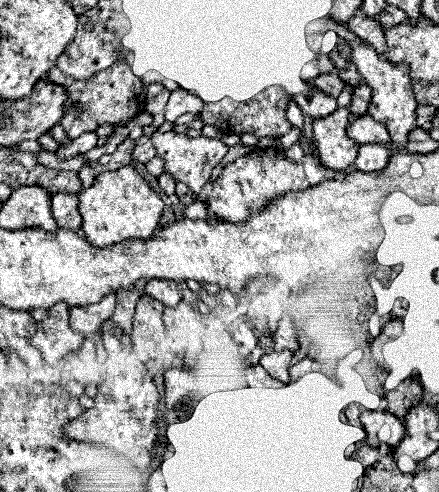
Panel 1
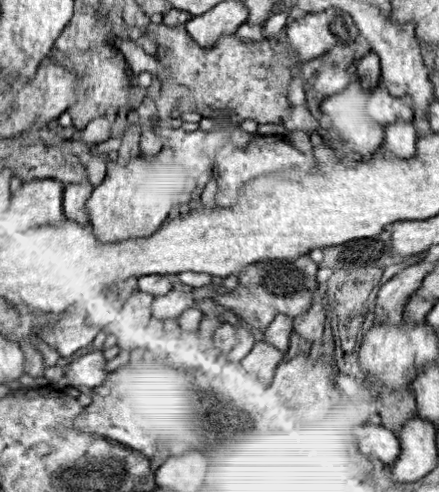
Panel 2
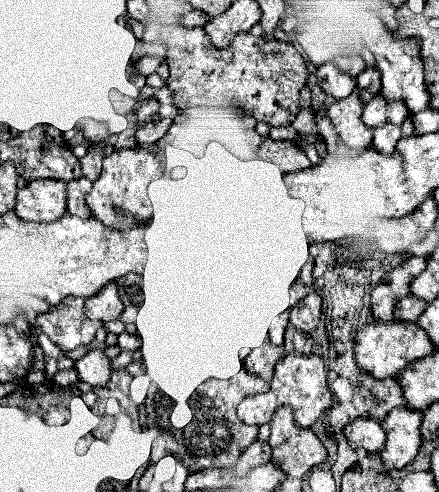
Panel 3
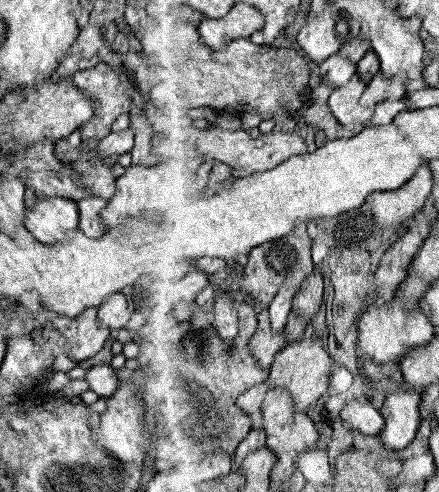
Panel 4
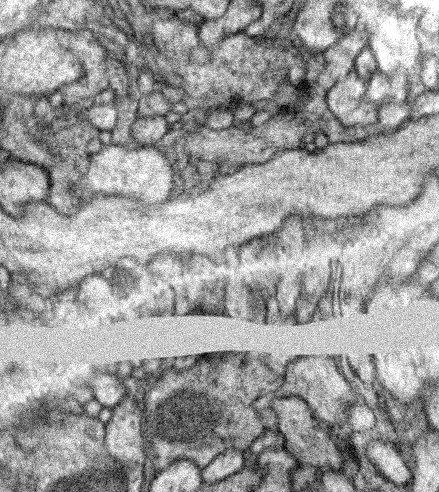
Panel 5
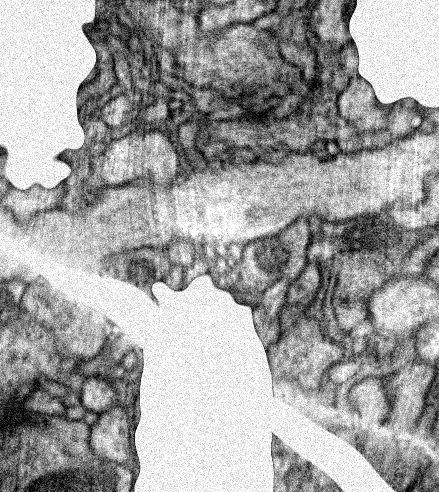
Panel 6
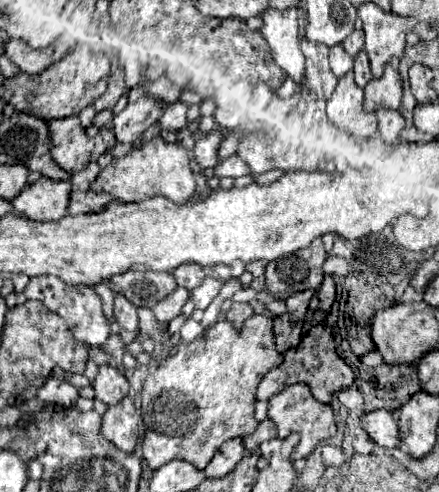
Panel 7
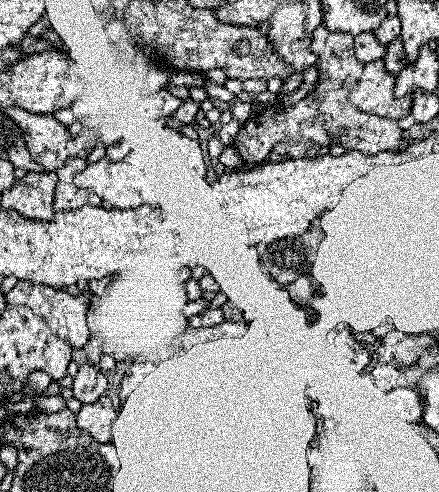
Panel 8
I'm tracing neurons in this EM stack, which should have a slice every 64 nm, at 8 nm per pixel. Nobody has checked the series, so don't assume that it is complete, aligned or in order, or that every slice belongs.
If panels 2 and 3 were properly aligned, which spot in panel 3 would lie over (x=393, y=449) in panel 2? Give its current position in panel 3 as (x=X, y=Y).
(x=379, y=440)

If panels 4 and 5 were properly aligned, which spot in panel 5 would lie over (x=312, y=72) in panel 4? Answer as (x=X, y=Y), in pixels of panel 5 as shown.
(x=308, y=65)

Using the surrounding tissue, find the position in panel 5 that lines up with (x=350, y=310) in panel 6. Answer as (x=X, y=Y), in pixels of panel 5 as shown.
(x=352, y=307)

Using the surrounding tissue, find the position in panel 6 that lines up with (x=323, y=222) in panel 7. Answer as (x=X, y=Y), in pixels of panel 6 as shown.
(x=312, y=199)

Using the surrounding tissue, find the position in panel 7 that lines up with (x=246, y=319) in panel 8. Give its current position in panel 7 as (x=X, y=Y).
(x=275, y=310)

